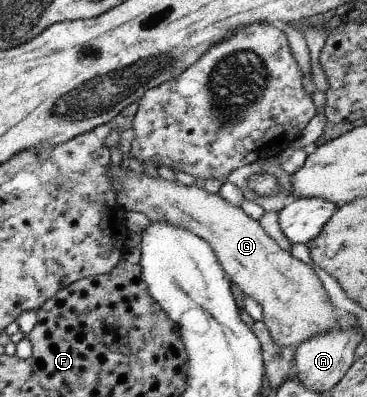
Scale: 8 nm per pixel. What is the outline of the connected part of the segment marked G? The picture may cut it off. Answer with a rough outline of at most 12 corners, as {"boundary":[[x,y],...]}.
{"boundary":[[109,165],[120,208],[207,242],[276,346],[341,312],[313,268],[196,185]]}

